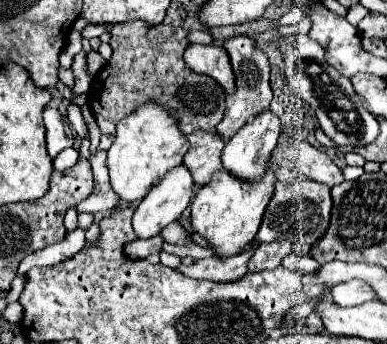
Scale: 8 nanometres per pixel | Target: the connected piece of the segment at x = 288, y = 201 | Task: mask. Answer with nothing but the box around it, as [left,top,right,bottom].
[256,178,332,246]

